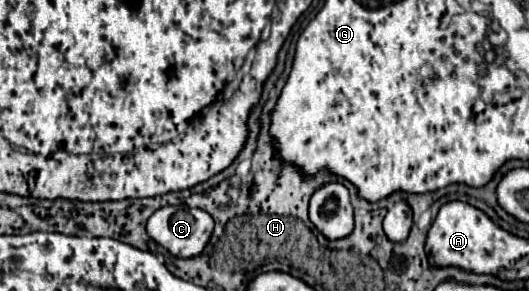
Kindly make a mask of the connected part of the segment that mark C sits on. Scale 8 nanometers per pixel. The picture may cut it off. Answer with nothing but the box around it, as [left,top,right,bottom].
[148,205,214,257]

